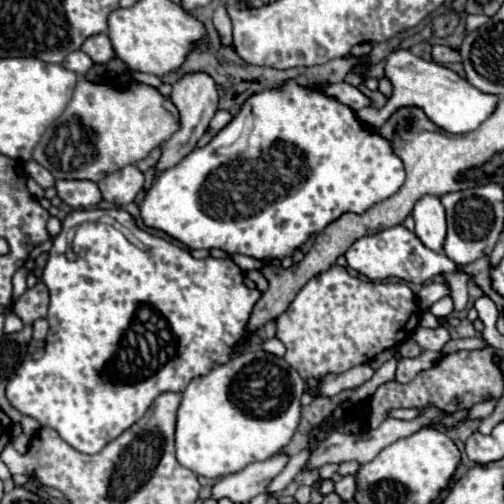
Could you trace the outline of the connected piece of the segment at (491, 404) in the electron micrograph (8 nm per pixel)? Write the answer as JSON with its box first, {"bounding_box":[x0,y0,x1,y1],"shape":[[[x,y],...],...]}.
{"bounding_box":[467,398,497,420],"shape":[[[492,398],[475,404],[469,409],[469,418],[467,420],[483,419],[488,417],[494,410],[497,399]]]}

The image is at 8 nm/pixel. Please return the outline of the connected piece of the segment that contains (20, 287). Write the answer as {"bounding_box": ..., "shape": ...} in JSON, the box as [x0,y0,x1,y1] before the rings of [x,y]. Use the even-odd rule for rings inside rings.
{"bounding_box":[12,267,28,301],"shape":[[[23,267],[20,268],[12,278],[13,284],[13,300],[16,301],[18,298],[27,290],[27,275],[28,271]]]}

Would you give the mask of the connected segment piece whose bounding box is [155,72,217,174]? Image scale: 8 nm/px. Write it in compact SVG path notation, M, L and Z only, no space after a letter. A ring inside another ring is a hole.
M197 72L197 74L187 74L183 76L171 92L171 102L175 104L175 108L179 110L179 130L163 142L161 146L161 158L155 164L155 172L161 174L167 168L177 166L189 152L193 152L197 148L199 138L205 134L209 120L213 118L213 114L217 112L217 90L215 90L215 82L211 76L207 76L205 72Z

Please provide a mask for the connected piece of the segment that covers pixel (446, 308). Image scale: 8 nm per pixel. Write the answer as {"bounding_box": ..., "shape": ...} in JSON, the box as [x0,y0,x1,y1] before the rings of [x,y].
{"bounding_box":[429,296,453,318],"shape":[[[445,296],[445,298],[437,300],[437,302],[429,308],[429,312],[433,312],[437,318],[445,318],[445,316],[449,316],[449,314],[453,312],[453,300],[451,300],[449,296]]]}

